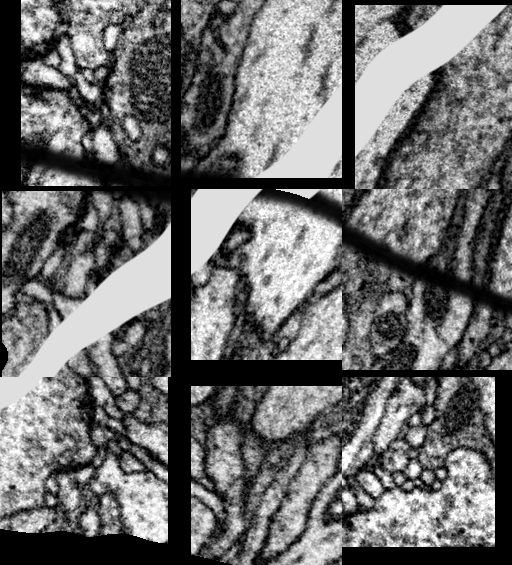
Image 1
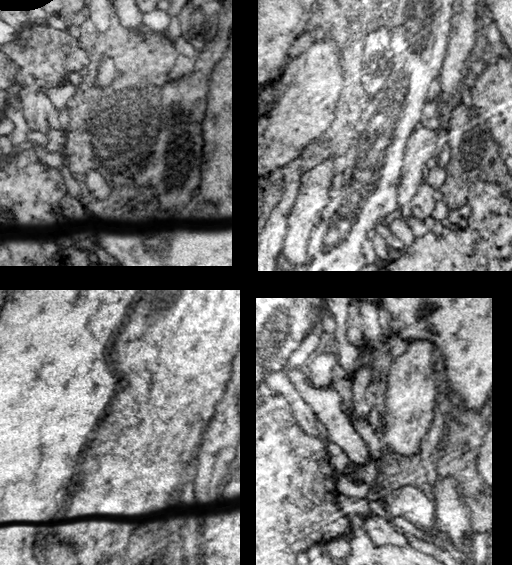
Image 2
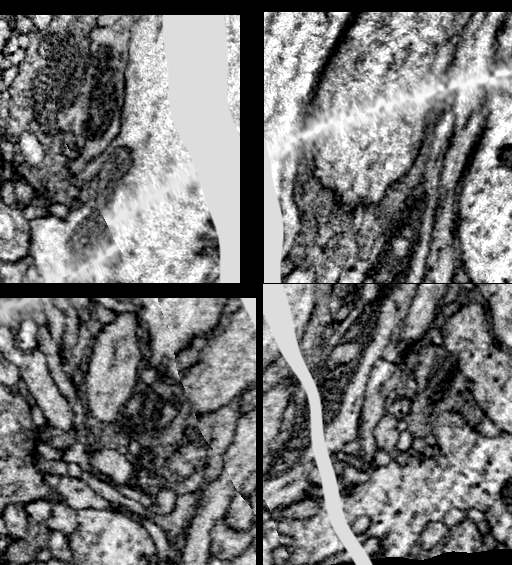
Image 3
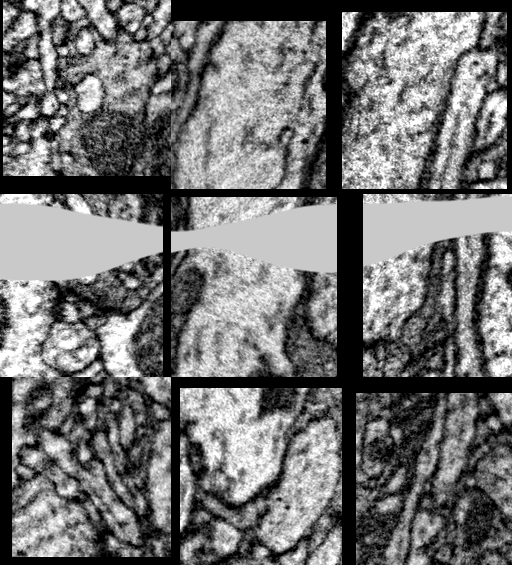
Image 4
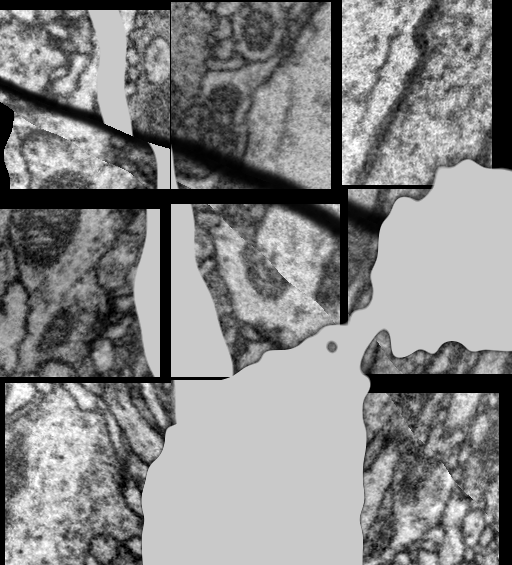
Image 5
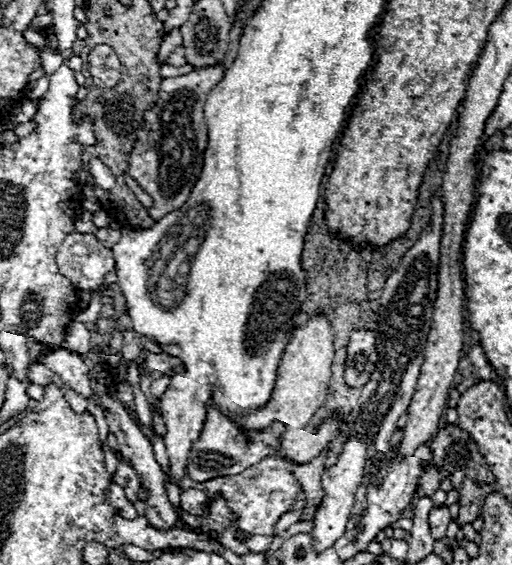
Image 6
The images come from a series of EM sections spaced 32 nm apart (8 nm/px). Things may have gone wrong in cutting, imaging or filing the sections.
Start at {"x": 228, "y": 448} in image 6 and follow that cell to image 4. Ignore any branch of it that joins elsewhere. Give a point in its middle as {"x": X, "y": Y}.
{"x": 218, "y": 538}

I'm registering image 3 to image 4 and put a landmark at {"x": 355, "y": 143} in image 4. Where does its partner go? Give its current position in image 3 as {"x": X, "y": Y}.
{"x": 358, "y": 55}

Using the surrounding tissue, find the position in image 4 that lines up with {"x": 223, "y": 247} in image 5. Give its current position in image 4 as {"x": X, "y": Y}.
{"x": 109, "y": 344}

